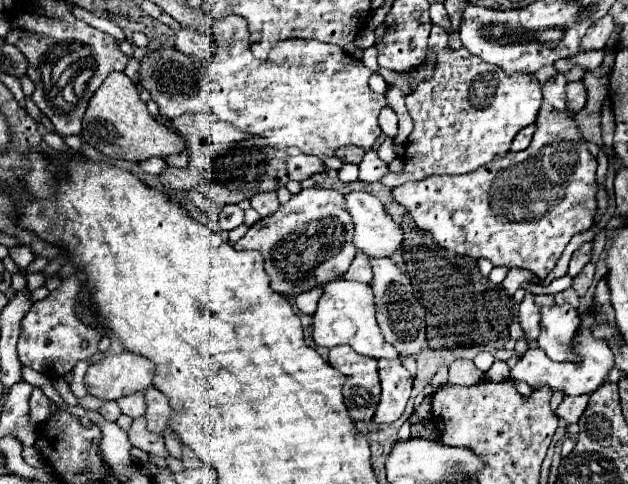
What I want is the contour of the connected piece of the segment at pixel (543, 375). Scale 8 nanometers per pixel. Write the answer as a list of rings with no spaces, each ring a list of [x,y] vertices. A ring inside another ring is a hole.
[[[584,314],[582,316],[582,326],[578,330],[578,354],[582,358],[580,364],[574,362],[554,362],[548,356],[544,356],[544,350],[536,348],[536,350],[528,350],[520,362],[516,364],[516,368],[510,370],[510,380],[524,380],[528,382],[532,388],[542,388],[548,386],[550,390],[560,390],[562,394],[568,396],[578,396],[578,394],[592,394],[600,384],[604,384],[610,368],[612,368],[612,352],[608,350],[608,344],[602,340],[596,340],[592,336],[592,316]]]

